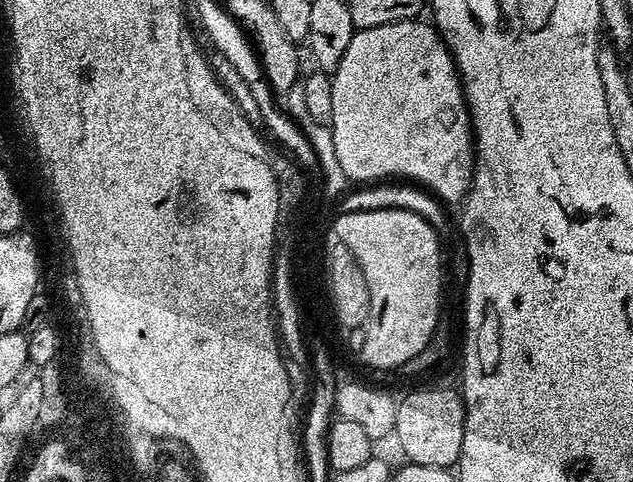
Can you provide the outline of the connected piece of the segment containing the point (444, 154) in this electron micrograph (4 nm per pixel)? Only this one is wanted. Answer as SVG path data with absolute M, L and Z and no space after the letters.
M421 18L400 20L354 31L343 62L339 62L337 71L331 76L335 154L350 181L381 182L386 179L384 176L406 176L406 181L424 186L442 201L461 202L473 185L475 163L469 106L465 103L465 91L461 88L452 52L436 27L423 21Z

